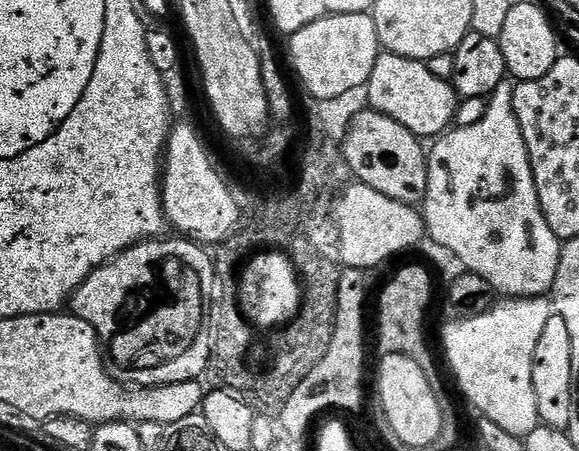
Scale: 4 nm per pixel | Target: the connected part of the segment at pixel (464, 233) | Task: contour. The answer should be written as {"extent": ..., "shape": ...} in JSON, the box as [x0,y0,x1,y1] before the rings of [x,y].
{"extent":[422,83,562,297],"shape":[[[511,83],[499,84],[487,101],[485,117],[474,125],[453,127],[435,141],[428,152],[428,189],[422,201],[426,236],[440,248],[453,252],[467,271],[486,278],[501,297],[544,296],[551,293],[558,274],[562,242],[550,230],[538,202],[538,190],[512,105]]]}

